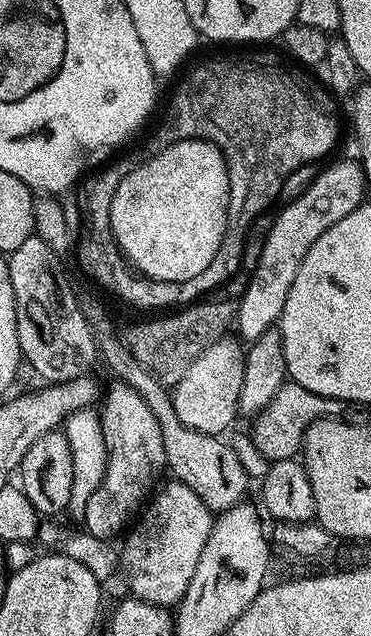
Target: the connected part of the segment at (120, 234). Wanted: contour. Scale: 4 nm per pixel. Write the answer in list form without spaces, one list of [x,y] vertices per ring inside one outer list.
[[[206,139],[179,140],[163,151],[155,151],[152,156],[140,167],[131,167],[129,177],[113,197],[113,209],[109,209],[113,238],[140,276],[150,276],[160,283],[178,285],[203,273],[221,248],[230,199],[229,173],[223,152]]]

